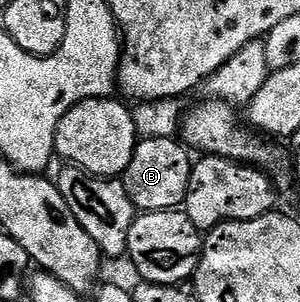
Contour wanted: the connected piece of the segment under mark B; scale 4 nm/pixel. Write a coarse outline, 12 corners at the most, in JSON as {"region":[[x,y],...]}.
{"region":[[140,138],[121,177],[136,212],[186,204],[192,152]]}

